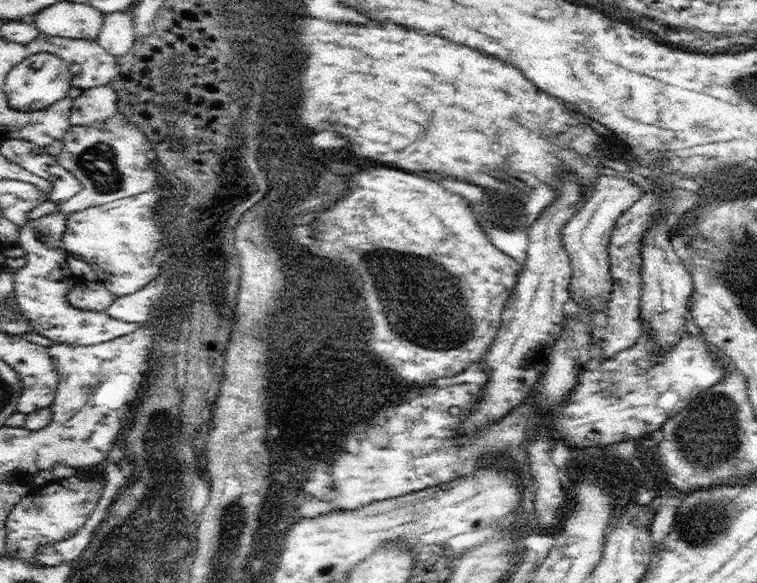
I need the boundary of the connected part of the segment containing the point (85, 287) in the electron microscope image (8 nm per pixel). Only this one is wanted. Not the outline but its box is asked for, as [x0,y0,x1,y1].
[69,280,117,312]

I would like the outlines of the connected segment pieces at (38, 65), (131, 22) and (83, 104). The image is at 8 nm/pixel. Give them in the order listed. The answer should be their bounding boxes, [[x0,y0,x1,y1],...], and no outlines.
[[5,52,75,112],[97,12,137,56],[71,86,119,128]]

